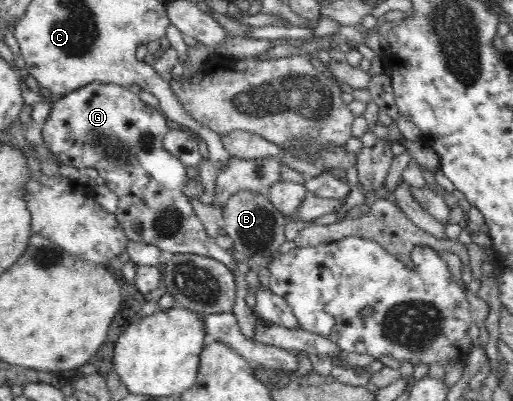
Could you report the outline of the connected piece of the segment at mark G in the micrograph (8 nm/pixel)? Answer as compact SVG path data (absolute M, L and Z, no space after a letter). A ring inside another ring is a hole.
M92 82L85 87L70 91L52 102L53 110L43 128L43 139L49 151L61 165L75 166L84 172L87 168L97 169L105 185L118 197L116 217L126 238L135 242L145 242L157 246L161 251L177 254L207 256L227 265L229 270L236 268L233 254L217 246L215 238L205 231L205 226L191 207L189 197L184 193L188 182L187 167L171 157L163 147L163 140L172 127L161 110L153 109L119 84Z

